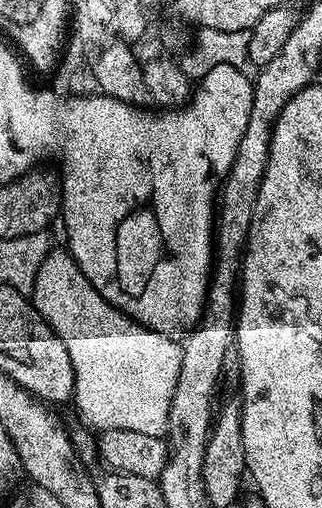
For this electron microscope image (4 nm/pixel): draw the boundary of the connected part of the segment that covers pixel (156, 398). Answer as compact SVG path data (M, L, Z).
M53 247L41 263L30 291L30 299L42 319L56 331L58 338L62 338L66 352L70 354L76 379L74 404L80 407L81 414L89 420L87 423L93 429L137 431L139 434L163 437L168 431L168 415L180 377L183 347L179 343L175 344L177 341L173 337L152 332L106 302L106 298L98 294L86 274L82 274L72 253L60 248Z

